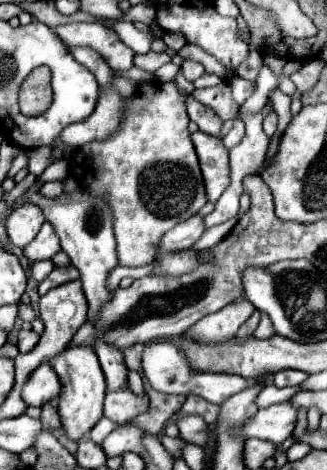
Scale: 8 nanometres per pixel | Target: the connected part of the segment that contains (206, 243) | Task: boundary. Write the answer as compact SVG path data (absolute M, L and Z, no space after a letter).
M229 220L229 222L225 222L225 224L219 224L219 226L215 226L215 228L209 228L201 238L199 238L199 242L195 244L195 248L199 250L205 250L205 248L213 248L217 242L221 242L229 232L231 232L231 228L235 226L235 222L237 220Z

